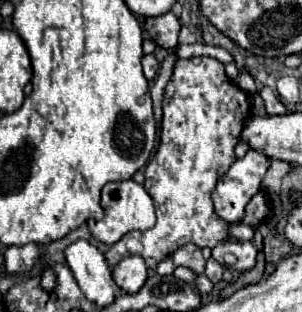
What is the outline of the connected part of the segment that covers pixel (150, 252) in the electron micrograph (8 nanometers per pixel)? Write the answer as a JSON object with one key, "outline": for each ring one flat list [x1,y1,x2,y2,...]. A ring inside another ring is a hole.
{"outline":[[176,60,172,78,164,92,162,112,160,146,146,166,144,182,144,188,156,206,156,226,144,232,130,232,118,244,114,244,106,252,110,266,116,264,120,256,130,254,126,246,130,238,138,238,142,242,140,256,146,260,150,270,156,270,160,260,188,242,212,250,218,242,228,238,230,224,216,220,210,192,216,186,216,180,228,172,230,164,234,164,234,146,238,144,240,124,244,124,244,120,250,116,248,94,226,78,218,60]]}

